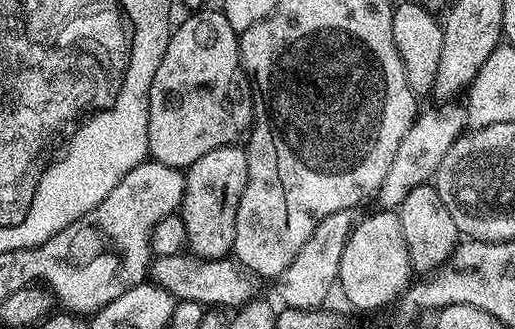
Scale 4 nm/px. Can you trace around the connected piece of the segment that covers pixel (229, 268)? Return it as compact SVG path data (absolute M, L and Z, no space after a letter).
M187 252L152 257L148 267L150 281L165 288L178 301L201 303L204 307L239 308L252 297L251 284L230 257L196 258Z

